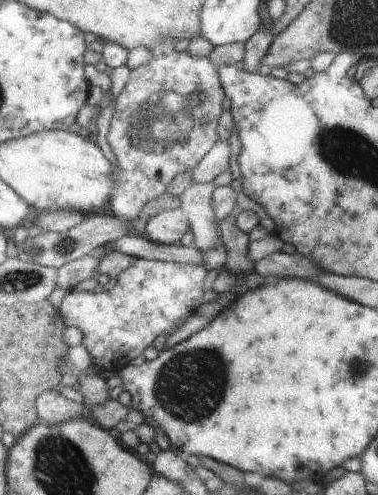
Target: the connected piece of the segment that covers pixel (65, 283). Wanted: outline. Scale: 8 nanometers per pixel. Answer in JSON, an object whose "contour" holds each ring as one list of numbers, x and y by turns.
{"contour":[[93,249,84,257,65,263,57,268,55,286,69,291,81,281,96,277,97,271,95,269,97,269,101,257,103,257,103,253,97,253,97,249]]}

